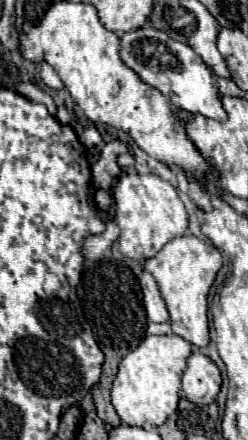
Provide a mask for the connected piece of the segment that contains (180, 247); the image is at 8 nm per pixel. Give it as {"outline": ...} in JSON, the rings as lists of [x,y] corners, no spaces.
{"outline":[[[181,236],[169,240],[153,258],[147,258],[143,264],[145,272],[157,278],[157,286],[171,314],[173,332],[197,348],[209,344],[207,294],[221,268],[221,262],[221,254],[213,244],[207,244],[195,236]]]}

